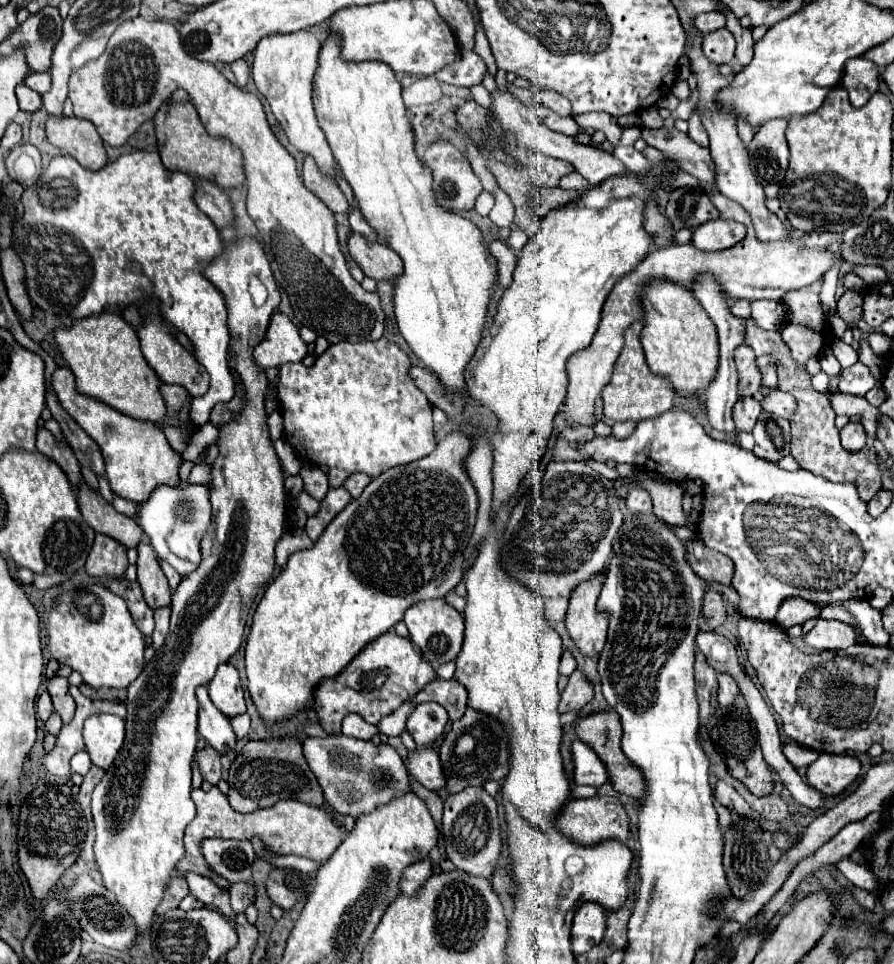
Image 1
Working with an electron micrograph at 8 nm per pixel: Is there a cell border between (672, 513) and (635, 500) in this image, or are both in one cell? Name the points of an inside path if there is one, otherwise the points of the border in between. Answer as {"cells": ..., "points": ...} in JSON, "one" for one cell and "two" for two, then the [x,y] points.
{"cells":"two","points":[[635,484],[637,486],[643,487],[644,489],[646,489],[646,491],[649,491],[651,500],[653,501],[653,512]]}

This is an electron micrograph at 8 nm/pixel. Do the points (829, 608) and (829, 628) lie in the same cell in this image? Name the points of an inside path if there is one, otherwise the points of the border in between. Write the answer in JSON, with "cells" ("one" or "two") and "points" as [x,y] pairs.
{"cells":"two","points":[[820,618],[837,619],[839,621],[843,621],[843,623],[851,625],[855,629],[855,632],[857,633],[860,642]]}

